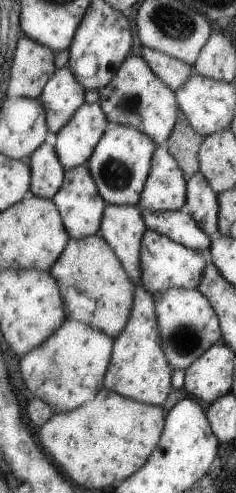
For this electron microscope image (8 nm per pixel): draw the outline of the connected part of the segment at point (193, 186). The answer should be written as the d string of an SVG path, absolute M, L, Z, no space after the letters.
M196 172L188 180L188 203L182 209L191 214L210 237L218 231L218 199L202 172Z

